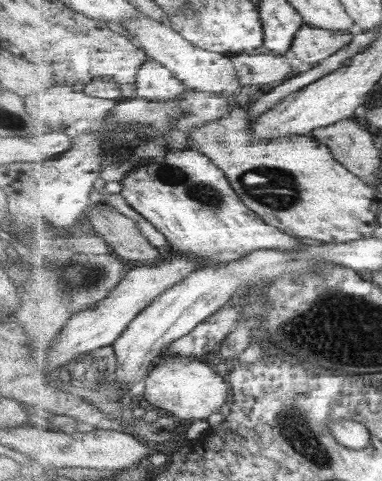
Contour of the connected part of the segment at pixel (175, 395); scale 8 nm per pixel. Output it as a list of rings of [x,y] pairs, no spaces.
[[[168,356],[162,358],[148,371],[141,392],[148,406],[162,414],[175,415],[180,419],[206,419],[226,404],[231,404],[232,394],[226,376],[218,373],[200,361],[196,356]]]

